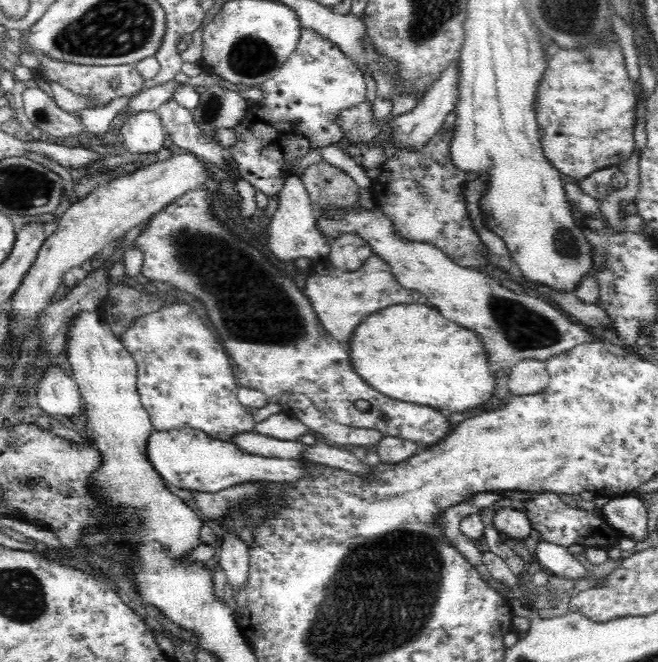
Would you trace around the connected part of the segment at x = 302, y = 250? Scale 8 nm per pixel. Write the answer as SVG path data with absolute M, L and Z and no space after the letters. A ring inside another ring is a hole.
M293 171L289 177L286 177L278 196L279 206L267 228L268 248L277 262L290 262L297 258L320 259L328 257L331 249L330 240L317 229L319 210L318 207L312 206L312 201L300 176L300 173Z

